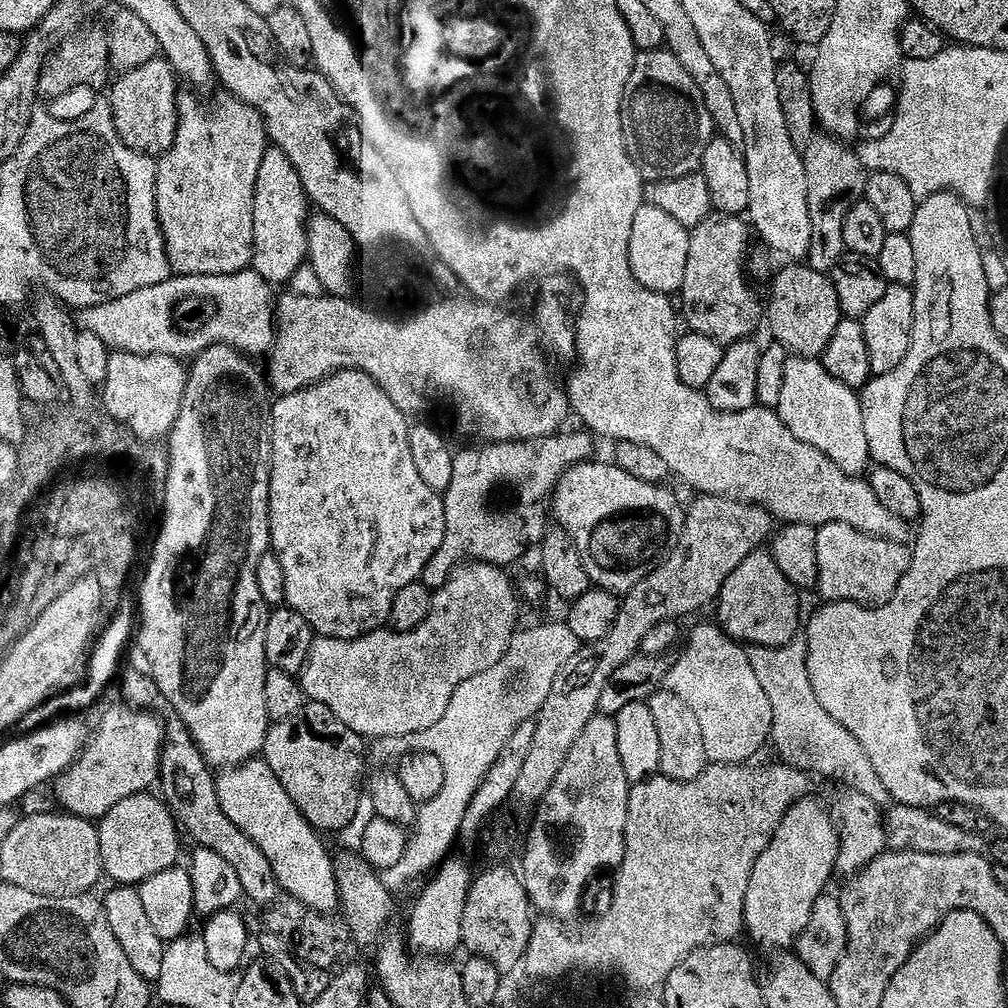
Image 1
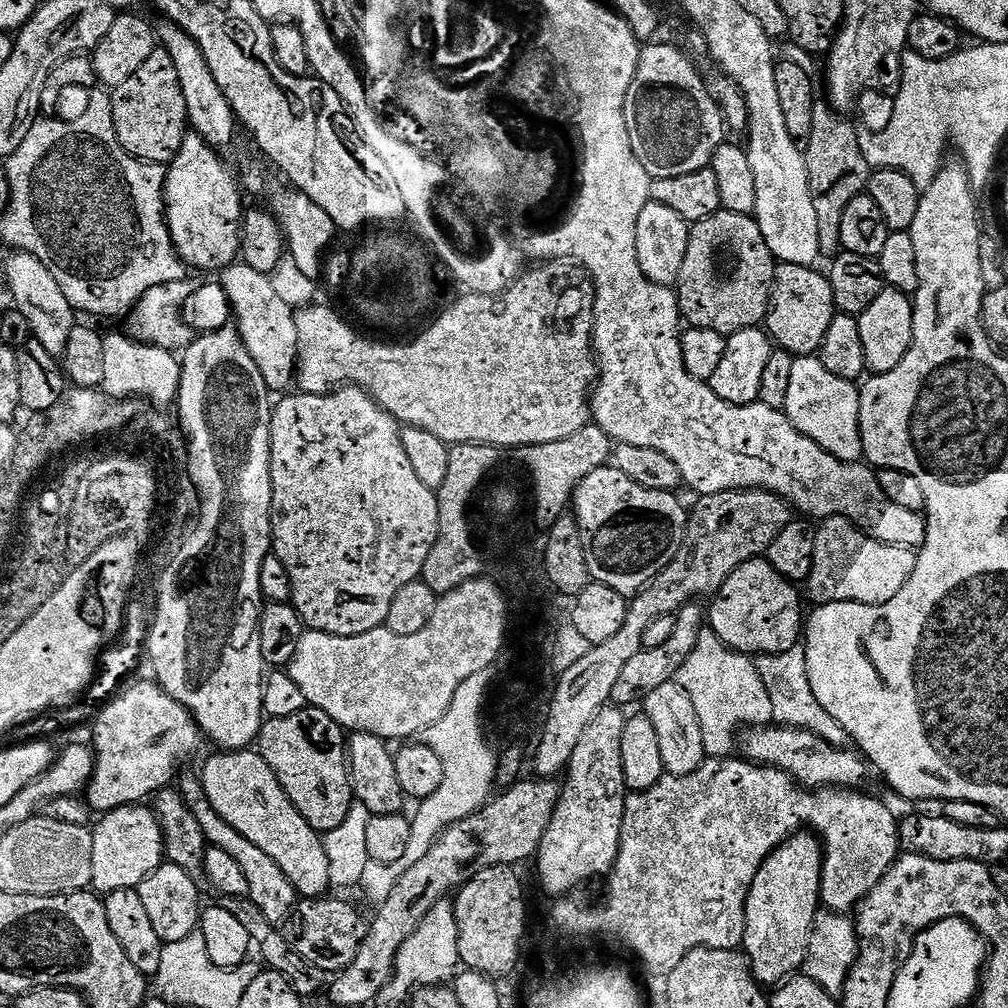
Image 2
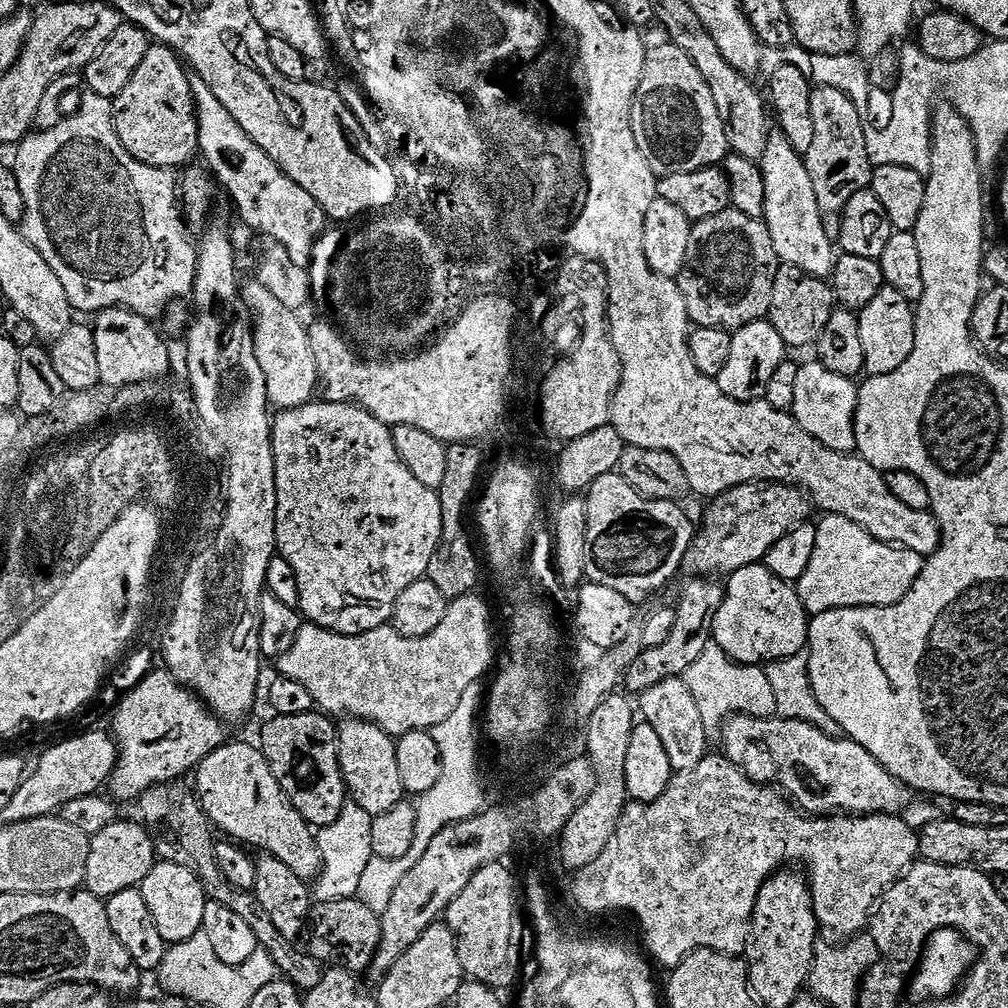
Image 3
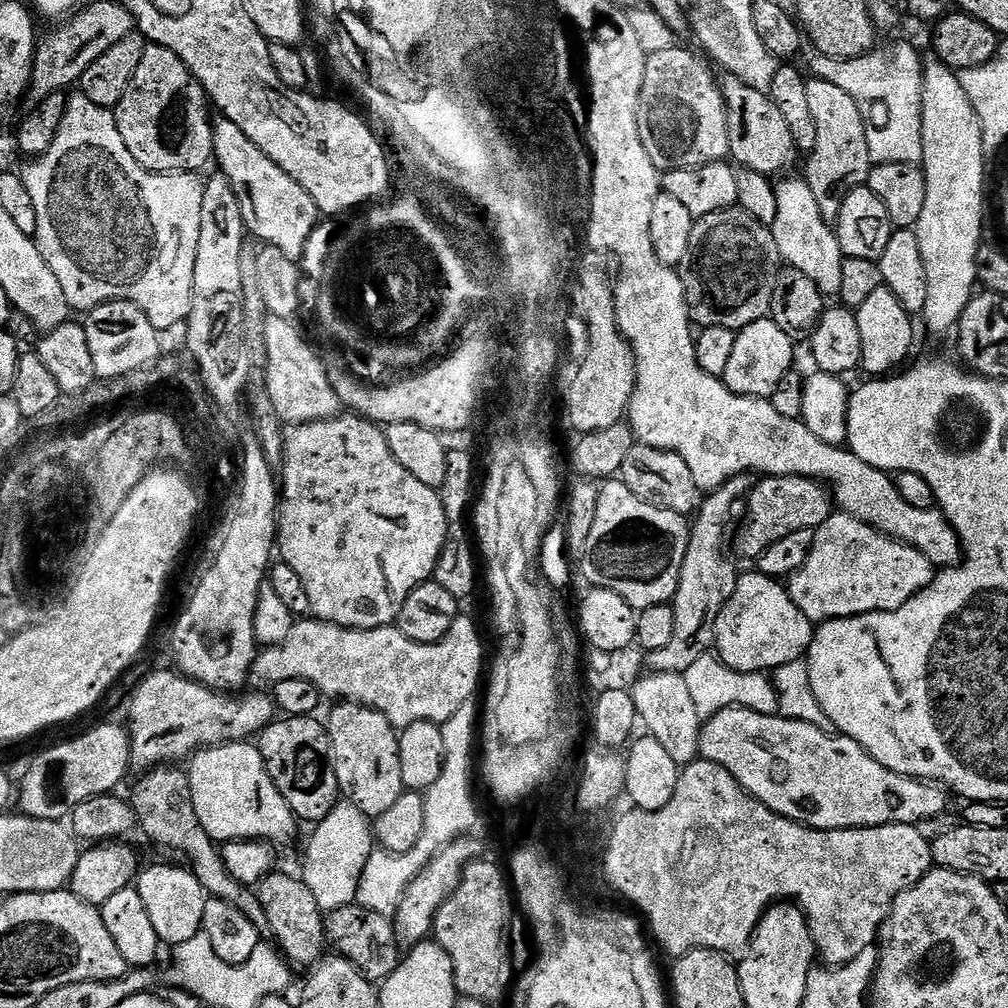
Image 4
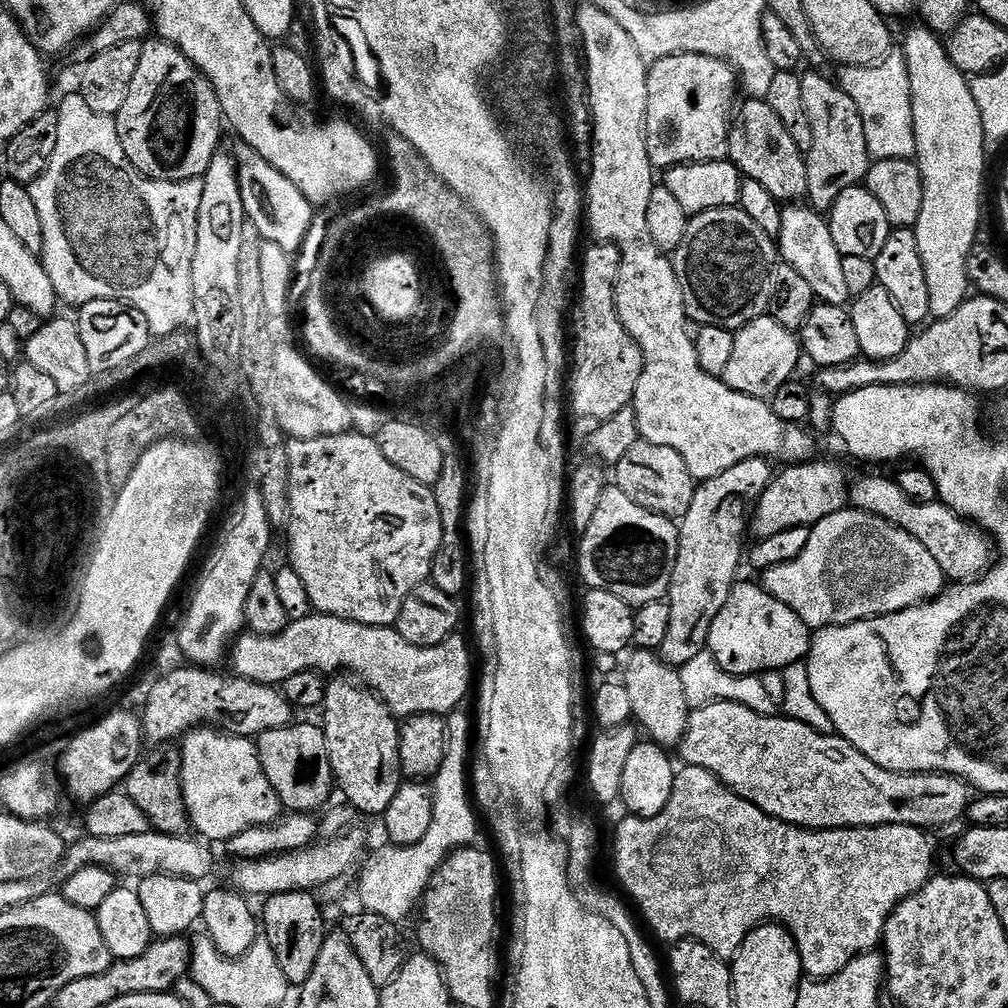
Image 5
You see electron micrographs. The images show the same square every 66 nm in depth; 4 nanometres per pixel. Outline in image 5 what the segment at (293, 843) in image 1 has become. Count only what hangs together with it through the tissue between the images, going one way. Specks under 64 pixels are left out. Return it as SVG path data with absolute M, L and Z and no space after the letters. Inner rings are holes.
M197 726L183 737L181 754L181 788L184 791L184 805L188 811L188 818L193 829L196 828L201 832L199 835L205 841L213 842L212 840L220 840L226 842L230 838L234 838L238 834L242 834L248 828L254 828L262 824L274 824L282 815L282 805L278 794L274 790L274 786L270 786L270 778L266 778L266 770L262 770L262 762L258 758L258 750L255 743L247 736L230 736L227 732L217 730L212 726Z

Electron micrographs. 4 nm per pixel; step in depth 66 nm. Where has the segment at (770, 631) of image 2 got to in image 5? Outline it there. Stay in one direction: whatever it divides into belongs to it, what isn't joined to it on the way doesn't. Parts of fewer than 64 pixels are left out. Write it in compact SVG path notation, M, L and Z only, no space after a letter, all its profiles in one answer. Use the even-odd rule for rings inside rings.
M737 582L732 588L726 606L722 606L714 626L710 626L707 651L726 670L735 676L760 676L765 672L778 672L801 663L812 646L813 633L778 598L774 598L759 583Z

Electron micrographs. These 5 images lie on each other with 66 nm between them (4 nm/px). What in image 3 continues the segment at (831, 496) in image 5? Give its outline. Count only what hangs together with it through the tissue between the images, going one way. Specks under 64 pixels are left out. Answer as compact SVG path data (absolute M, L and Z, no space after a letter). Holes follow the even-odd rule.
M751 480L737 488L729 488L711 501L712 504L704 512L704 521L699 521L690 546L686 550L683 575L688 578L727 578L732 573L742 570L742 566L750 566L763 562L770 546L776 545L790 530L798 530L798 526L809 523L813 519L814 505L805 493L793 484L775 484L773 480Z

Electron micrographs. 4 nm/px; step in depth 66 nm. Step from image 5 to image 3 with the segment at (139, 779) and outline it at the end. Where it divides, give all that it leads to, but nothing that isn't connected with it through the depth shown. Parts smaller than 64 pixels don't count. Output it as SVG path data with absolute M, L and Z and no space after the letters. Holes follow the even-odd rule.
M172 781L168 784L159 784L144 791L136 802L140 812L140 822L147 829L148 835L155 846L156 855L160 860L173 862L190 870L198 882L202 882L202 890L209 900L218 902L218 906L226 906L234 914L238 914L254 930L259 951L270 954L274 958L277 973L283 979L290 981L295 988L307 990L320 979L322 965L319 960L309 956L307 951L296 949L293 941L282 938L278 930L274 930L274 922L270 922L270 914L262 910L262 902L258 902L255 892L246 888L236 888L218 870L218 862L214 858L217 841L212 840L213 825L208 815L200 805L200 798L191 787L184 782Z

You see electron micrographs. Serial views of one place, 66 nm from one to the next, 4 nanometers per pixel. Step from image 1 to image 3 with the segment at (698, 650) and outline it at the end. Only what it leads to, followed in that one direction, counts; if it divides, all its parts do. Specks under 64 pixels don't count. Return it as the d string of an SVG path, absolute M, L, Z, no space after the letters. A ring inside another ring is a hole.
M715 642L708 644L706 650L702 650L698 662L694 662L690 670L686 670L682 679L686 686L690 686L694 702L698 702L702 726L709 730L723 729L725 723L733 716L753 716L763 720L776 716L774 689L770 686L770 678L766 678L764 668L734 662Z

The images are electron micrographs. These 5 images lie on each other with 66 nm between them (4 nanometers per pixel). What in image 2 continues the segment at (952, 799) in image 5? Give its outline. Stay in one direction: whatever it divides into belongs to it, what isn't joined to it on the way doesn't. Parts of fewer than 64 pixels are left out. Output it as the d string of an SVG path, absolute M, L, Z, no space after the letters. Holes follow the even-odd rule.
M779 726L750 728L739 737L738 748L743 759L757 766L782 770L797 784L809 790L856 790L861 787L859 784L867 778L868 772L870 773L870 765L859 751L827 744L814 733L802 729Z

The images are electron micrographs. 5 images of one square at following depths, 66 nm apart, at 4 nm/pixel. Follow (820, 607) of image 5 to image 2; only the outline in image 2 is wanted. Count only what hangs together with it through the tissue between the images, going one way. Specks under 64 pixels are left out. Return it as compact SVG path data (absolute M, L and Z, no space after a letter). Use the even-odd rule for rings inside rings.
M834 516L831 520L823 521L819 525L816 534L816 545L814 546L814 566L810 570L806 581L806 596L813 601L813 605L819 606L829 604L830 602L858 602L859 604L885 604L890 602L890 598L897 596L902 590L902 586L906 586L906 582L910 582L910 574L914 574L914 566L916 565L917 553L911 548L903 548L902 546L886 546L882 542L878 542L874 538L870 538L868 533L857 528L855 524L851 524L849 520L844 520L840 516Z

